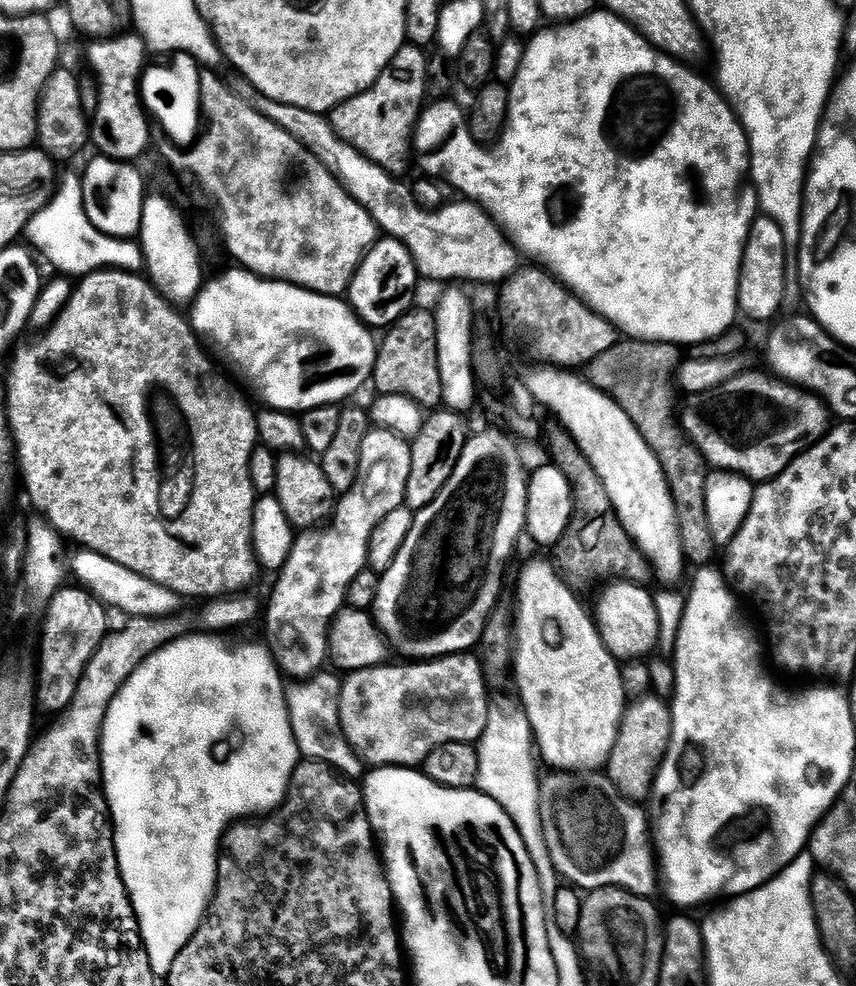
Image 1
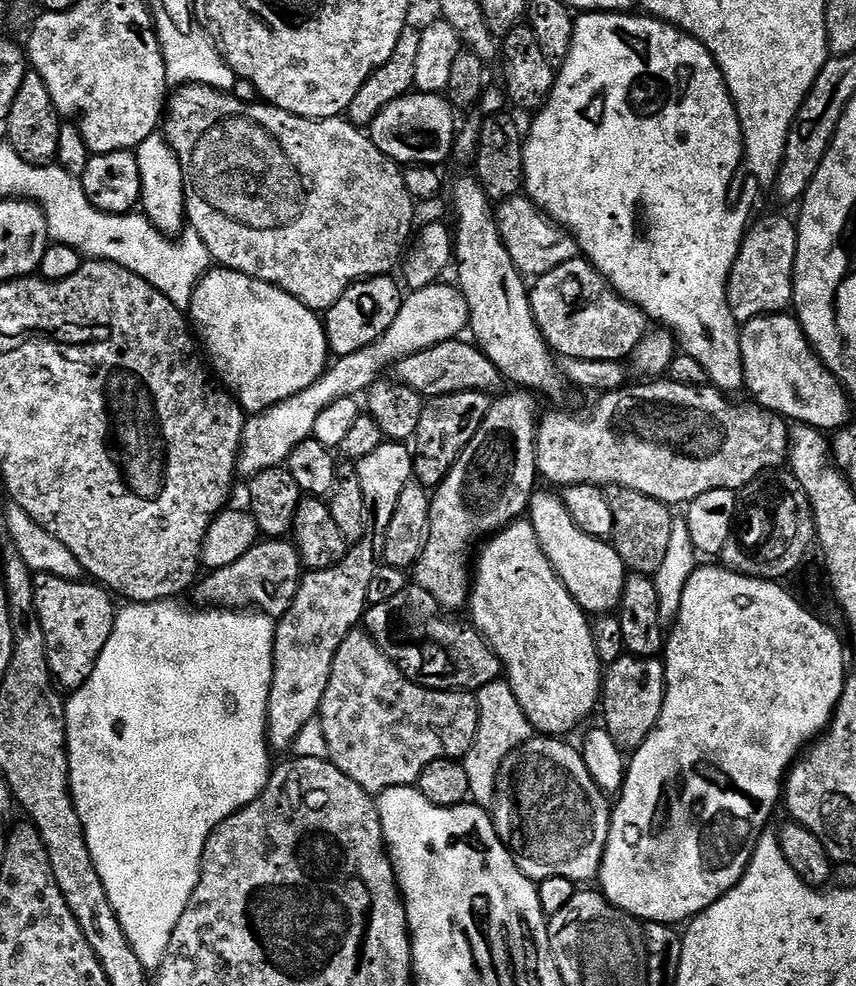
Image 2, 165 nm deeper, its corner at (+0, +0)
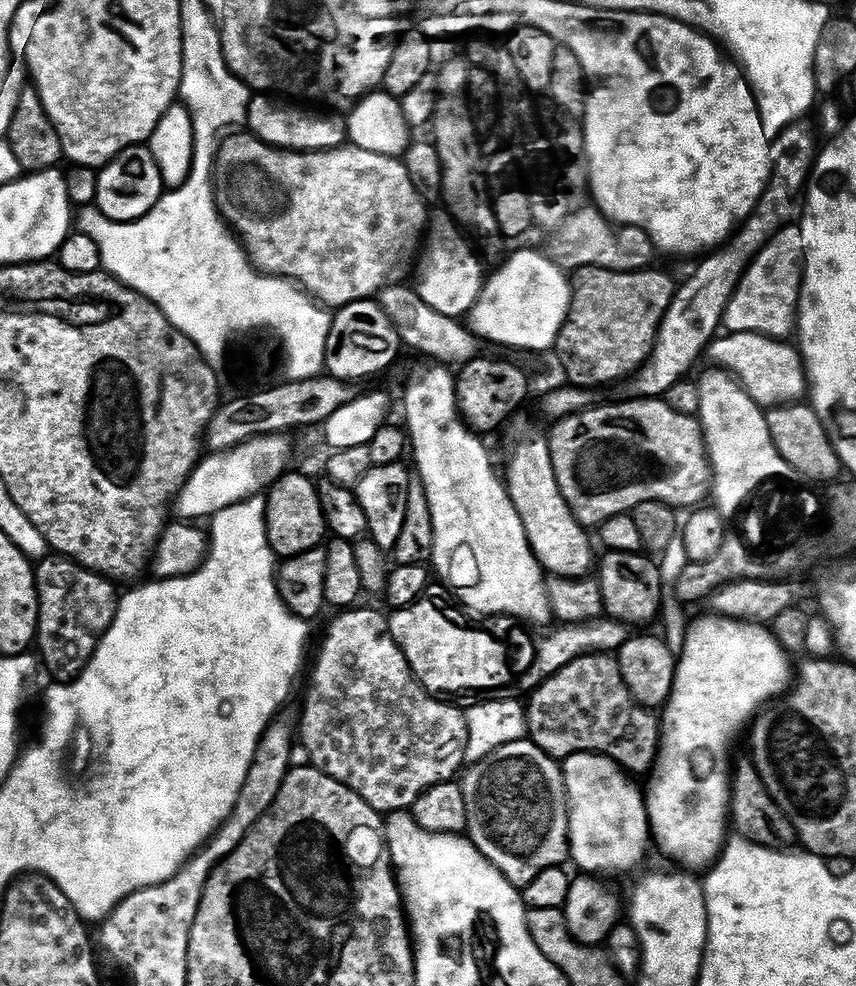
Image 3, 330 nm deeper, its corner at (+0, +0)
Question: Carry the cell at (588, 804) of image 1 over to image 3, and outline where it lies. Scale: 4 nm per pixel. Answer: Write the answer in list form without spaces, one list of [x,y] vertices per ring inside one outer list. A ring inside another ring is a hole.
[[[523,738],[494,750],[484,760],[471,765],[463,776],[468,815],[467,839],[510,883],[523,890],[543,871],[569,863],[568,790],[564,785],[564,769],[555,756],[548,756],[531,739]]]

